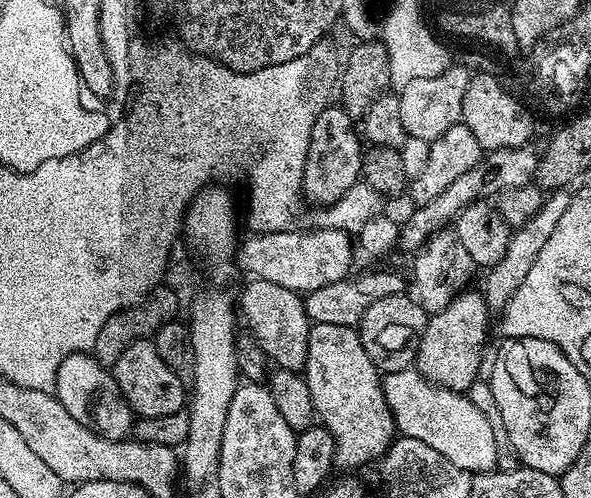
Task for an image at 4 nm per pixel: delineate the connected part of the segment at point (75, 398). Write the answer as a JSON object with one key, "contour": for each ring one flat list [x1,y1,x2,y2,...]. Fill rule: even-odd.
{"contour":[[71,352,65,356,56,371,54,395,60,401,66,414,91,432,106,436,110,440,123,440,133,431,134,413,132,407,124,401,116,377,105,365,99,364,96,357,88,352]]}

